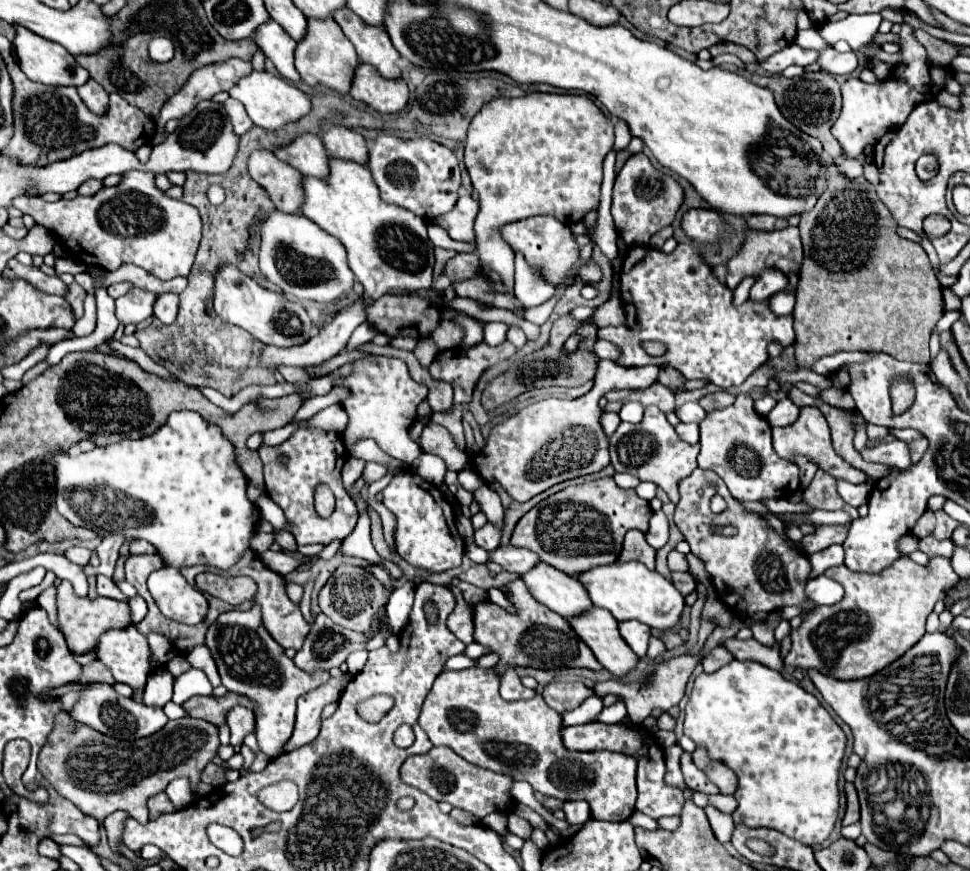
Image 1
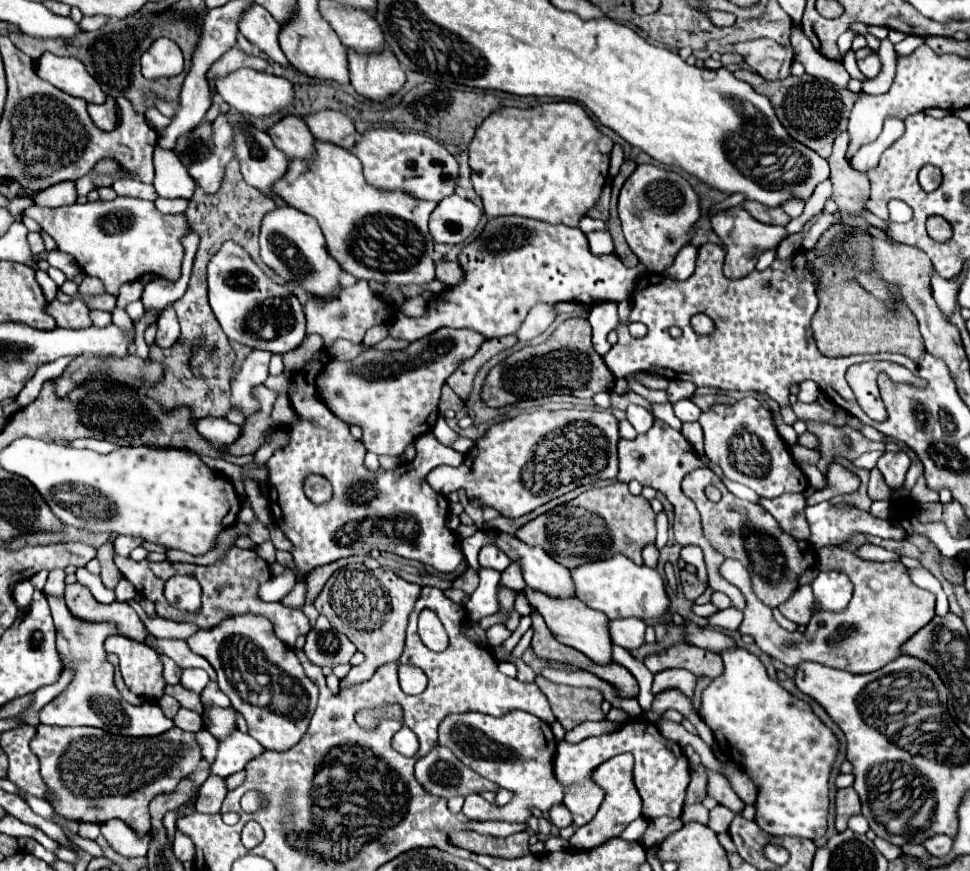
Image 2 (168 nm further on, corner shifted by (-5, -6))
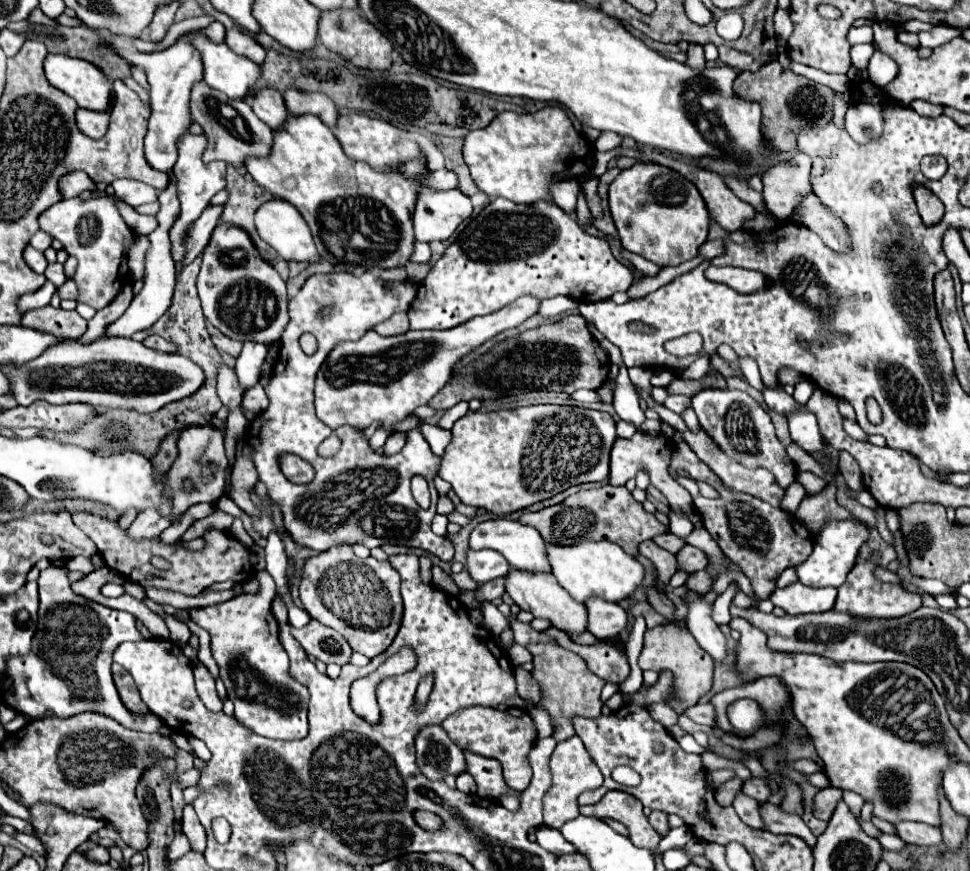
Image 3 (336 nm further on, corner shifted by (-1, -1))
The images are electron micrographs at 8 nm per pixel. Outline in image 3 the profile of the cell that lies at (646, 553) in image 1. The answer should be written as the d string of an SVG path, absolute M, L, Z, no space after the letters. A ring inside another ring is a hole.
M666 532L664 534L658 535L653 539L666 539L666 550L673 553L674 555L677 554L686 544L683 539L673 535L671 532Z

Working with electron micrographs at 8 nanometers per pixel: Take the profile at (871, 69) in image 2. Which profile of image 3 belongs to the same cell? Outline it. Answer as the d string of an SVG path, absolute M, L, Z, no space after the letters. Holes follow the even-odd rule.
M875 49L875 53L869 59L867 73L869 73L869 79L873 85L885 87L897 75L897 65L893 63L891 57L887 57L879 49Z

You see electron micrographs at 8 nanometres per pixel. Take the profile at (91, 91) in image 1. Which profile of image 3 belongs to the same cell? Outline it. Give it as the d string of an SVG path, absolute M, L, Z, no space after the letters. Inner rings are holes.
M77 109L77 123L79 129L91 137L91 139L99 139L105 135L107 127L109 127L109 111L87 111L87 109Z

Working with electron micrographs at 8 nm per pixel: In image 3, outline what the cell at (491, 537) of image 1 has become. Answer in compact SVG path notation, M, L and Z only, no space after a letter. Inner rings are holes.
M481 549L481 551L469 551L467 553L467 569L477 583L487 583L495 577L507 575L509 563L497 551Z

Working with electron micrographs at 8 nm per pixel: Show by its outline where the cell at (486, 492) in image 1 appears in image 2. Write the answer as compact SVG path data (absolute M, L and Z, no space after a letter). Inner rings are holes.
M511 562L511 566L501 574L499 586L509 588L509 590L515 590L515 592L523 592L523 588L525 588L527 584L525 584L525 580L523 580L523 576L521 576L521 568L517 568L517 564Z

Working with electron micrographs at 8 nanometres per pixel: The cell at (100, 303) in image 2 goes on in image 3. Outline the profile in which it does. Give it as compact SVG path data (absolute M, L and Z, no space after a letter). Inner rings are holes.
M67 279L65 281L65 285L61 285L59 287L59 295L61 295L61 299L79 299L79 289L77 289L77 283L75 281L71 281L71 279Z

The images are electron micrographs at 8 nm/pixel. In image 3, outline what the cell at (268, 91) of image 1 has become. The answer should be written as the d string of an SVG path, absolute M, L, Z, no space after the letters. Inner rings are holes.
M195 35L193 43L203 57L205 83L223 91L229 99L243 101L261 79L261 67L247 57L235 55L225 43L211 43L203 35Z

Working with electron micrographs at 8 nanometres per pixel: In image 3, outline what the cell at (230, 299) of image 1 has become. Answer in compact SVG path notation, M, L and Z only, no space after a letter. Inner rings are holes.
M233 225L215 227L203 251L197 289L207 321L235 341L257 341L269 345L281 339L289 323L289 295L285 281L261 259L249 235Z

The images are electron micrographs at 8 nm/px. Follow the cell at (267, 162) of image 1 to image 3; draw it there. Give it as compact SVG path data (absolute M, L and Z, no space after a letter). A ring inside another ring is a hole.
M205 81L197 83L191 91L191 117L203 127L203 131L209 137L209 145L207 151L203 153L203 161L221 159L237 169L237 167L245 167L245 161L249 157L267 157L271 153L273 131L253 113L251 105L247 105L245 101L227 99L227 95L223 95L221 91L207 87ZM223 107L227 115L221 113Z

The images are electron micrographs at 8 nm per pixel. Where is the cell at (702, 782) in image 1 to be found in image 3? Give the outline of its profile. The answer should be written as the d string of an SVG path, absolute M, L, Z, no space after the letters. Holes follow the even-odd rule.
M737 793L735 799L733 799L733 809L737 811L739 819L743 823L747 823L749 827L753 829L763 829L763 823L761 823L761 817L759 817L759 811L757 811L757 801L743 795L743 793Z

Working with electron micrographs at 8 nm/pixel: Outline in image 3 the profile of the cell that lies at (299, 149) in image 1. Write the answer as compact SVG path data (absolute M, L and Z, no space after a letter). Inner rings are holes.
M261 89L261 91L255 91L251 97L249 97L249 103L255 111L255 115L267 123L273 131L281 129L285 125L285 121L289 119L289 111L285 107L285 101L283 101L283 95L275 89Z

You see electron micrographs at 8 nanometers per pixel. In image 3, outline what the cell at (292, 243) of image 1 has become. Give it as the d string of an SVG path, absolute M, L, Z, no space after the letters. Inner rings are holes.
M271 199L257 209L255 225L257 225L259 237L265 243L269 243L277 251L277 255L283 257L285 261L309 261L309 263L321 261L313 235L311 235L311 229L307 227L307 221L303 219L303 215L299 213L299 209L295 205L291 205L283 199Z

